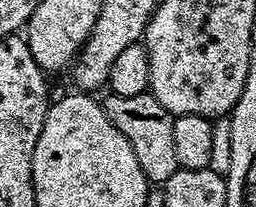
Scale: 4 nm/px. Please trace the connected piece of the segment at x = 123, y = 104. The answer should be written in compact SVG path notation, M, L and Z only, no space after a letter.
M149 93L137 97L108 94L106 98L102 100L103 112L109 117L117 133L121 133L125 141L129 141L133 154L137 157L137 165L141 165L141 173L145 173L148 184L167 183L169 177L173 177L173 173L180 170L177 152L173 149L175 116L165 109L165 105L161 105L161 101L157 101L157 97Z

